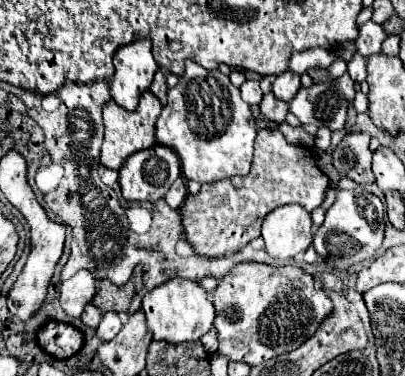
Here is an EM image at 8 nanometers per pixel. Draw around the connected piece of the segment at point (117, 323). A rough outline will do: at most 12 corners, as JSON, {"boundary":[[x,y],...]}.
{"boundary":[[114,312],[102,316],[96,334],[110,340],[120,332],[122,320]]}

